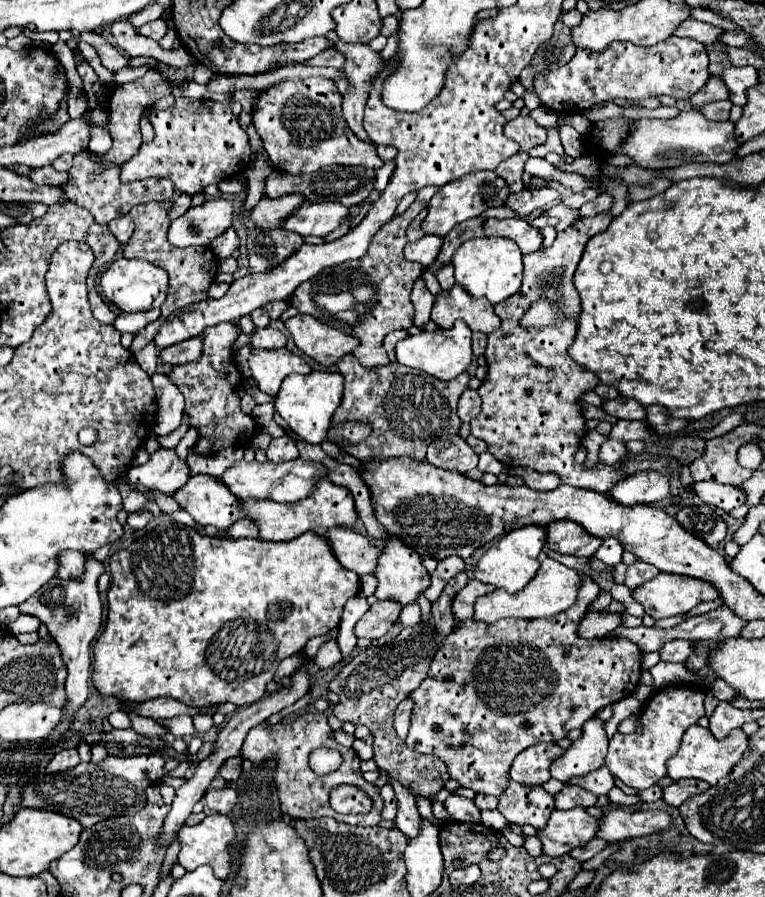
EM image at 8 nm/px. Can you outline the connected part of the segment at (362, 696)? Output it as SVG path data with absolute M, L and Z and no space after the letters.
M460 573L452 577L442 595L432 603L432 617L430 623L418 623L414 627L404 627L400 635L392 643L384 645L372 645L368 649L362 649L358 655L350 657L340 673L330 681L330 691L334 691L340 701L334 705L334 715L340 721L350 721L354 725L366 725L374 735L374 761L378 769L388 771L392 777L396 777L410 793L424 795L430 801L434 795L444 787L444 783L450 779L444 761L432 755L422 755L416 751L410 751L404 741L394 731L394 709L396 705L406 699L416 685L420 685L430 669L430 663L440 649L442 641L454 631L456 619L452 617L452 599L454 595L466 585L466 573Z

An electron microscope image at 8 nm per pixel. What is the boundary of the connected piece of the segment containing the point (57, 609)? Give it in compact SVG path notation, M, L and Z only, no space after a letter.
M86 553L86 571L80 575L80 579L64 581L60 577L54 577L44 585L44 589L36 591L30 599L26 599L22 605L18 605L20 613L38 617L40 623L50 631L54 641L58 643L62 651L62 659L68 669L68 679L66 679L66 695L68 695L68 705L66 705L66 715L60 721L60 725L54 729L50 735L52 741L58 741L64 737L64 731L70 725L72 713L88 699L88 675L90 675L90 645L100 629L102 623L102 599L98 593L98 577L104 573L104 563L96 561L92 553Z

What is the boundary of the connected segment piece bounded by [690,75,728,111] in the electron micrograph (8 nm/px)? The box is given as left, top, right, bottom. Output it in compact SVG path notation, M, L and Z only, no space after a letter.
M712 75L712 77L708 79L708 83L704 85L704 89L700 89L700 91L690 99L690 103L692 103L694 111L700 111L704 105L714 103L714 101L722 101L722 99L728 99L728 89L724 87L724 83L722 83L716 75Z

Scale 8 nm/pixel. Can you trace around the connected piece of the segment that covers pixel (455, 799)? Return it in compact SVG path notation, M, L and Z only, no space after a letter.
M450 795L444 801L444 807L446 807L450 819L454 819L454 821L472 821L472 823L480 821L480 811L472 799Z

